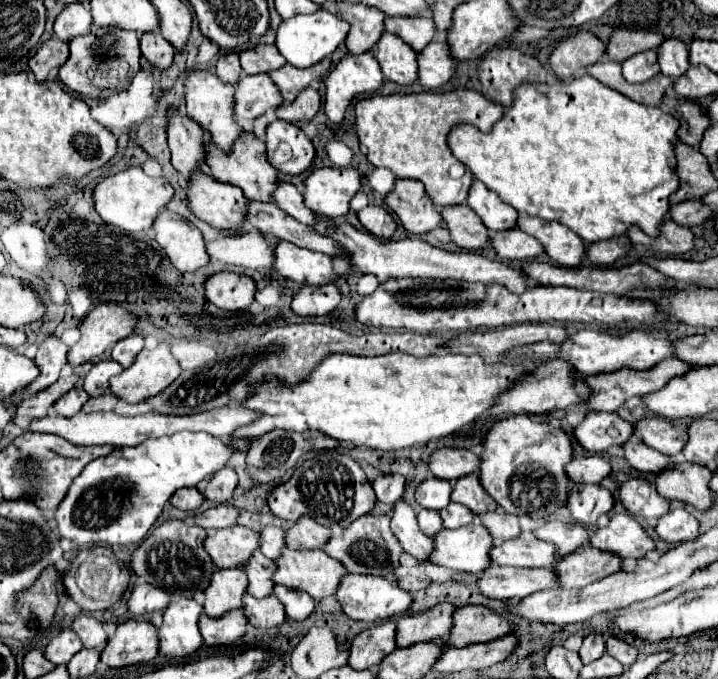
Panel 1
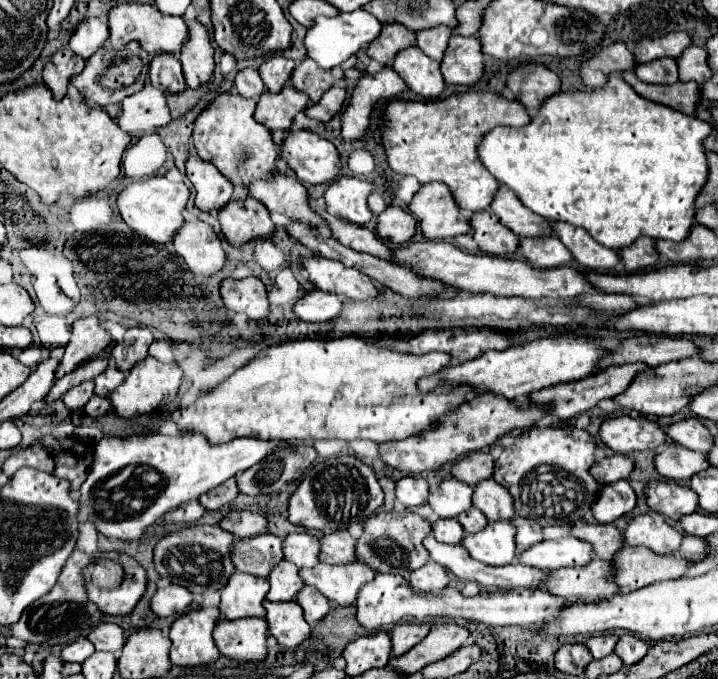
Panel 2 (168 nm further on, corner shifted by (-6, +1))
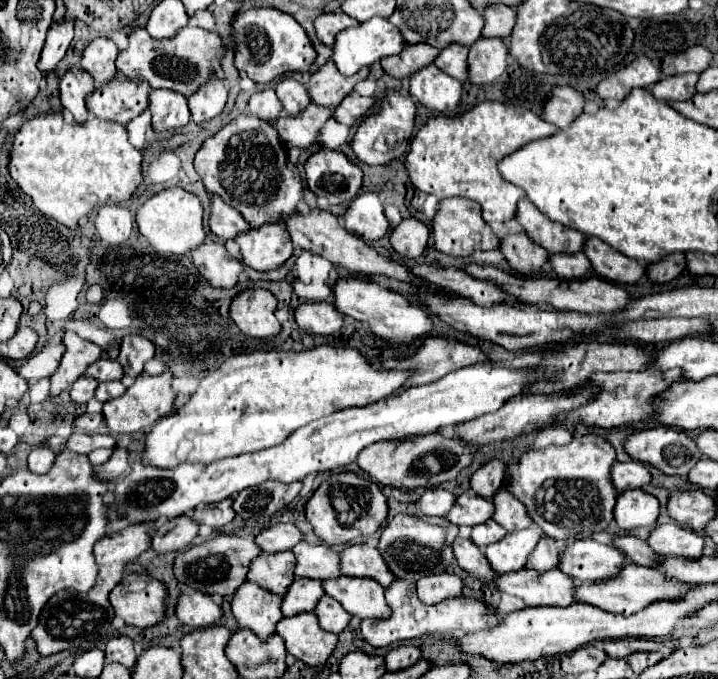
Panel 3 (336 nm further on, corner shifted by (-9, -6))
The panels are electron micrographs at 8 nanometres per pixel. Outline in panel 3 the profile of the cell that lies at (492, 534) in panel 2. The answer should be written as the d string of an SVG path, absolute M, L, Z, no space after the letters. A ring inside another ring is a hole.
M533 525L529 529L509 533L501 543L489 545L485 549L485 555L493 571L497 571L499 575L519 571L525 567L531 551L535 549L541 537L543 537L543 531L537 525Z

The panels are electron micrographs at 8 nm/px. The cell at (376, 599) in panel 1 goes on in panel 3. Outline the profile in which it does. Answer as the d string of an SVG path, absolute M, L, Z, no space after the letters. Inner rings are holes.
M405 581L393 583L393 587L385 591L385 597L387 597L389 607L393 607L393 615L387 621L381 621L381 619L361 621L361 635L373 647L387 647L391 643L415 639L427 633L455 635L455 633L465 633L465 631L481 631L481 627L493 627L493 623L497 623L497 617L493 615L493 611L487 609L487 605L475 597L463 597L463 599L455 597L455 599L445 599L435 605L427 605L427 603L421 603L421 599L417 599L415 587Z

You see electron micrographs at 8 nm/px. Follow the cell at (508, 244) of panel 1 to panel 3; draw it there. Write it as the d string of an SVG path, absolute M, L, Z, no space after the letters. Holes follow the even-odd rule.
M579 251L577 255L569 255L569 253L561 253L561 255L551 255L551 265L555 269L555 273L563 279L581 279L585 275L591 273L591 261L587 259L587 255L583 251Z

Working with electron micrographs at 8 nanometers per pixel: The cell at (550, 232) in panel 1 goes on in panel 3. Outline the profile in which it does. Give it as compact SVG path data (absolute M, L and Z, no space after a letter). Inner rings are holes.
M587 237L585 255L589 255L593 263L593 271L607 281L621 285L635 285L645 277L645 265L637 259L631 259L619 251L613 251L605 241L597 237Z

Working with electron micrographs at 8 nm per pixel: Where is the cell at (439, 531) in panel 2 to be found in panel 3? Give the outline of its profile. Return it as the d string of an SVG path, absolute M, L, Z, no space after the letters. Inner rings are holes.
M457 539L453 543L455 549L455 559L459 563L461 569L473 573L477 579L483 579L487 585L491 585L495 579L495 571L491 569L487 557L483 555L483 551L473 543L473 541L465 541L465 539Z

